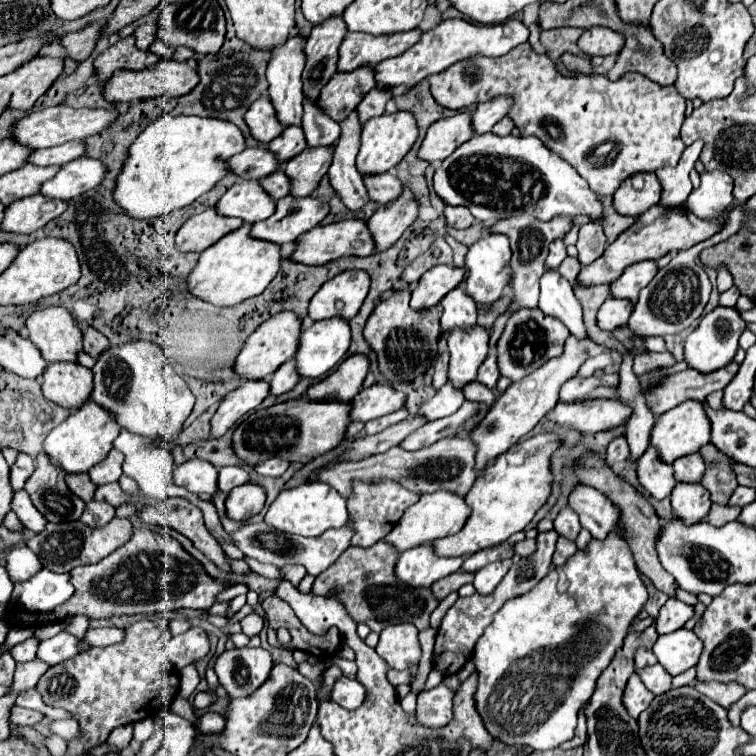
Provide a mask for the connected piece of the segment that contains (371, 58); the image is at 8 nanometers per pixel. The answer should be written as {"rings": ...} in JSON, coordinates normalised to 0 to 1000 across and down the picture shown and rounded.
{"rings":[[[560,40],[522,42],[522,48],[480,48],[480,42],[462,42],[448,63],[448,95],[462,95],[475,87],[496,87],[504,79],[533,71],[557,53]]]}

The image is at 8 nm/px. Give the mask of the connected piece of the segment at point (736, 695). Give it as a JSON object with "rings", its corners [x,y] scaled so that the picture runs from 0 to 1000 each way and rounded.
{"rings":[[[919,899],[917,907],[927,918],[933,918],[935,923],[940,923],[943,929],[954,931],[956,937],[964,937],[970,929],[975,929],[988,915],[980,905],[972,905],[972,902],[956,905],[956,902],[946,902],[946,899],[940,899],[940,902],[925,902],[925,899]]]}

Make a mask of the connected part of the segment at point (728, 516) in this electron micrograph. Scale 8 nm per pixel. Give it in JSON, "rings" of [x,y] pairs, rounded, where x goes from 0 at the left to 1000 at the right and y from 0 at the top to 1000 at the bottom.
{"rings":[[[943,667],[938,680],[935,680],[935,690],[946,693],[946,696],[956,696],[967,688],[975,688],[980,680],[980,672],[972,669],[954,669],[954,667]]]}

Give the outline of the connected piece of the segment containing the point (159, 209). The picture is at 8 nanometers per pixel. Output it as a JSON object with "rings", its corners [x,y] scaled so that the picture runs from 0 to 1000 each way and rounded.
{"rings":[[[216,151],[205,161],[200,161],[171,196],[171,209],[165,214],[163,228],[155,233],[152,267],[173,286],[173,288],[208,288],[218,286],[234,275],[242,275],[258,267],[266,257],[276,254],[295,233],[303,230],[300,212],[327,196],[327,180],[316,167],[303,159],[266,156],[266,153],[226,153]]]}

